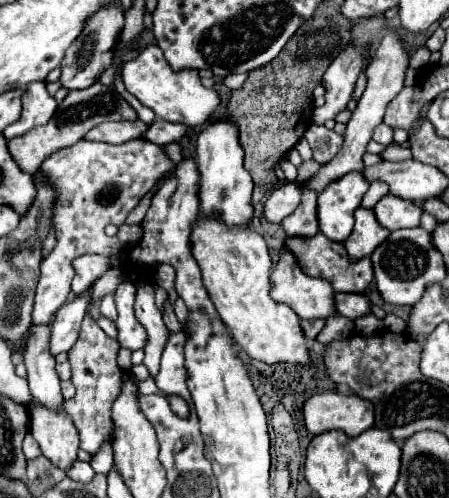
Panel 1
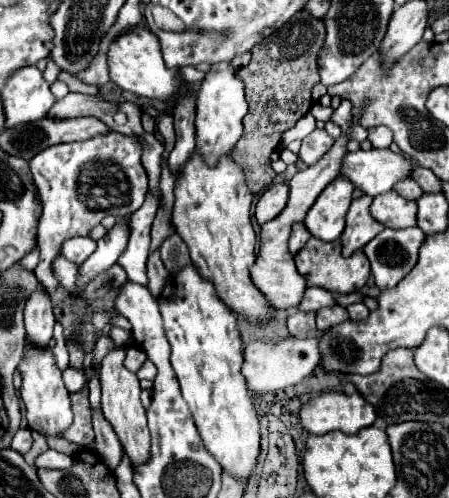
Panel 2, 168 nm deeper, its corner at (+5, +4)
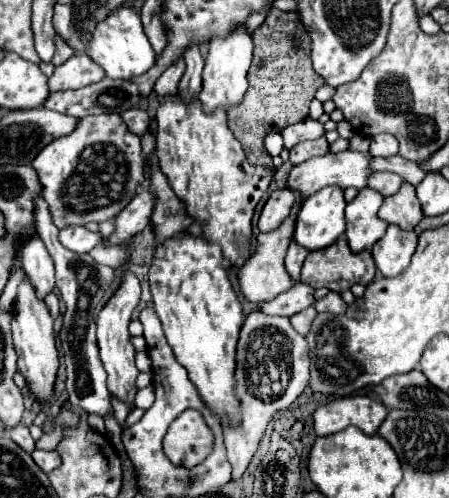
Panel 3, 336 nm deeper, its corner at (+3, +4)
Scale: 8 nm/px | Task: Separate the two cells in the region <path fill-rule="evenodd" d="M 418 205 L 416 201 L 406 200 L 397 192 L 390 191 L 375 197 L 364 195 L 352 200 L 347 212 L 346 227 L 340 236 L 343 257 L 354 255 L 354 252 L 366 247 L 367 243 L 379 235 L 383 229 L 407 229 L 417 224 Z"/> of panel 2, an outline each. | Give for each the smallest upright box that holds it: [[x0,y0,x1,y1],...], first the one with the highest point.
[[370,191,418,229],[340,195,386,257]]

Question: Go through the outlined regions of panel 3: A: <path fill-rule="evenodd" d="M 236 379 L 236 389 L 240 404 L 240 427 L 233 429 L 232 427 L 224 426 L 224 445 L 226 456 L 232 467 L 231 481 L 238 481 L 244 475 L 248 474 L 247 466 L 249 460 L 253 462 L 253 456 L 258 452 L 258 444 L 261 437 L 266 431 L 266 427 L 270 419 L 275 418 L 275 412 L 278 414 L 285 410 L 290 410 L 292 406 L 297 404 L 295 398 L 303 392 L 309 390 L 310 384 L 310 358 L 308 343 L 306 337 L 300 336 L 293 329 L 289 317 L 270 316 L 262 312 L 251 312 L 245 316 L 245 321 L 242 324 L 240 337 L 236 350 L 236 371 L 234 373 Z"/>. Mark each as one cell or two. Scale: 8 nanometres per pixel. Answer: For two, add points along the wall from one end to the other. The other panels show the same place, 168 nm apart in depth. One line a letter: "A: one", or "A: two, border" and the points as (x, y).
A: one

